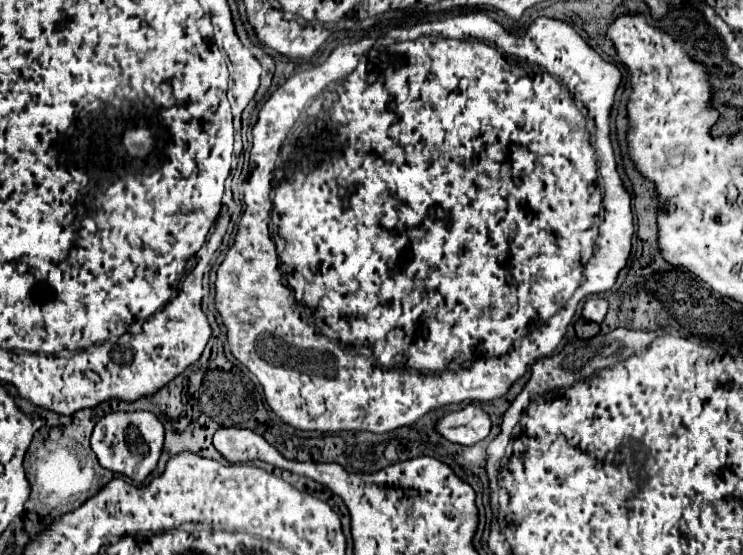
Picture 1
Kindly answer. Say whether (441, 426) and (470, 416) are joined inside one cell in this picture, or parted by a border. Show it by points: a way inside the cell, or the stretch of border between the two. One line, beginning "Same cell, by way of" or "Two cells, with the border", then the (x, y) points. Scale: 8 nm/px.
Same cell, by way of (455, 423)

